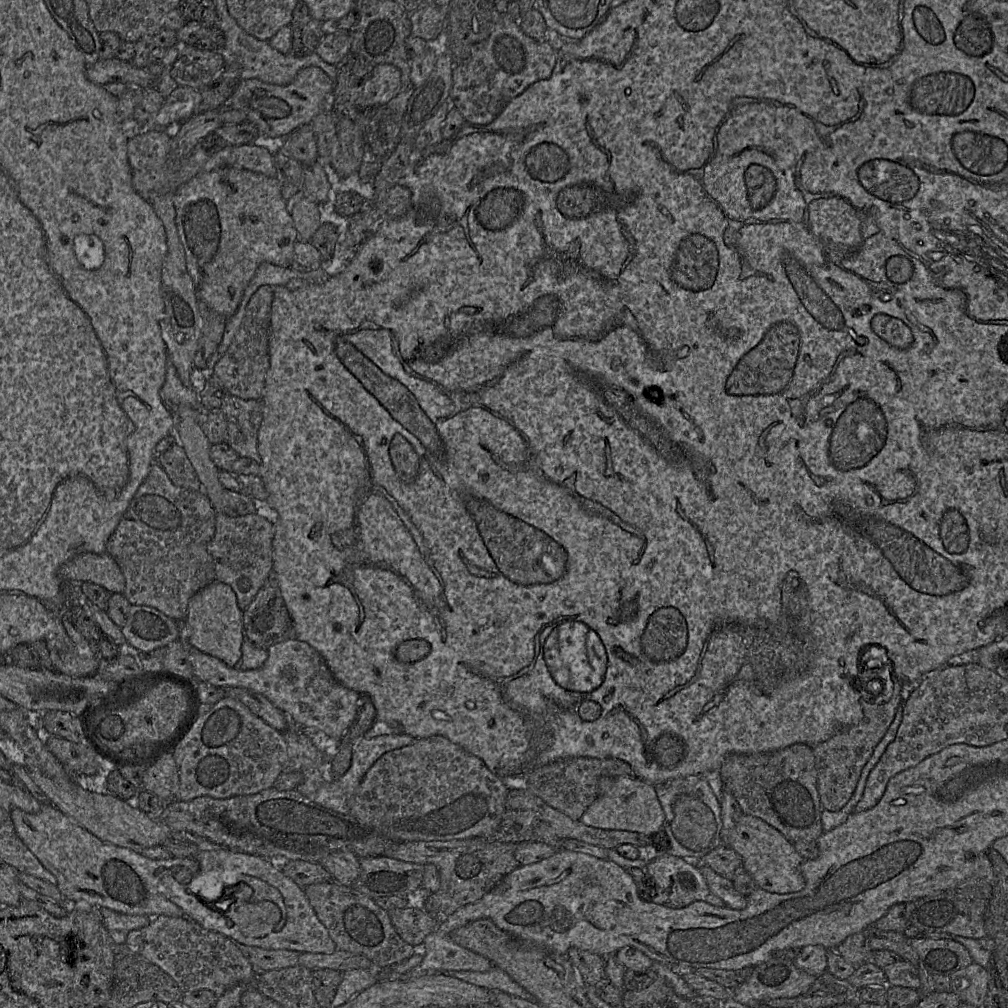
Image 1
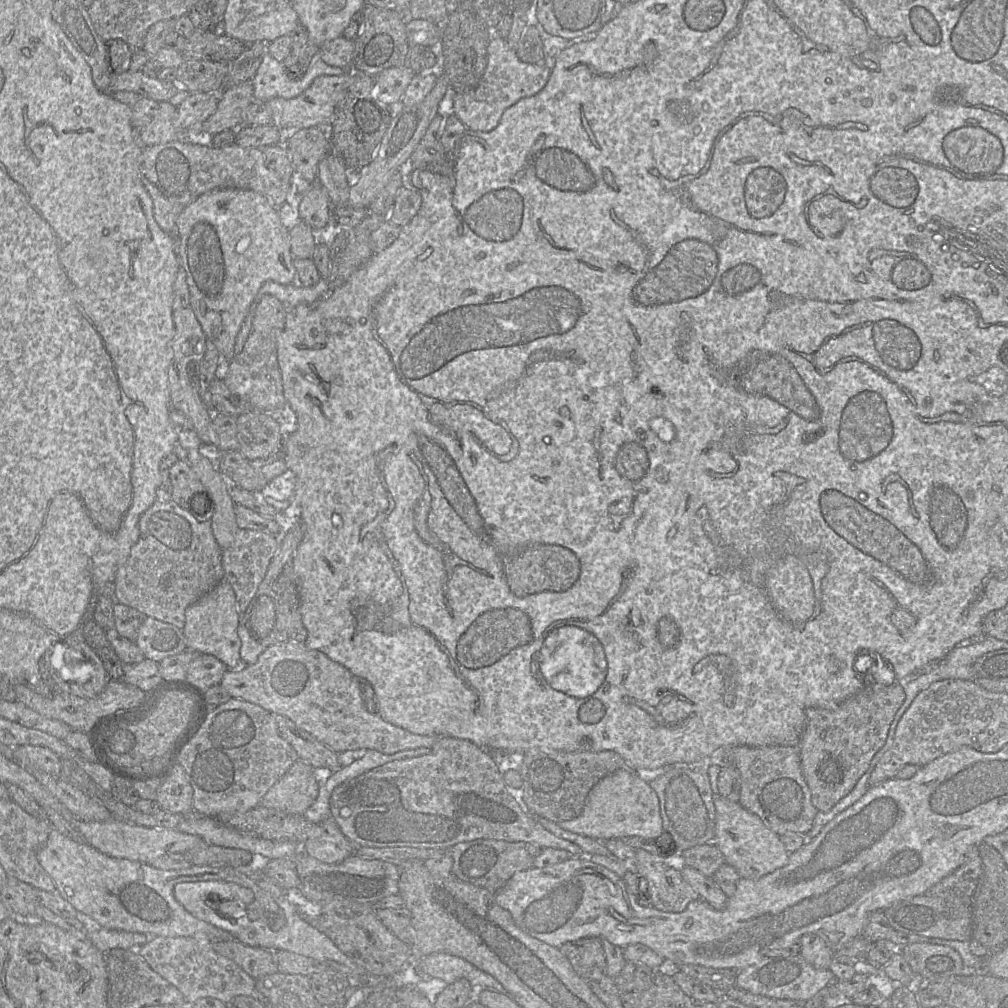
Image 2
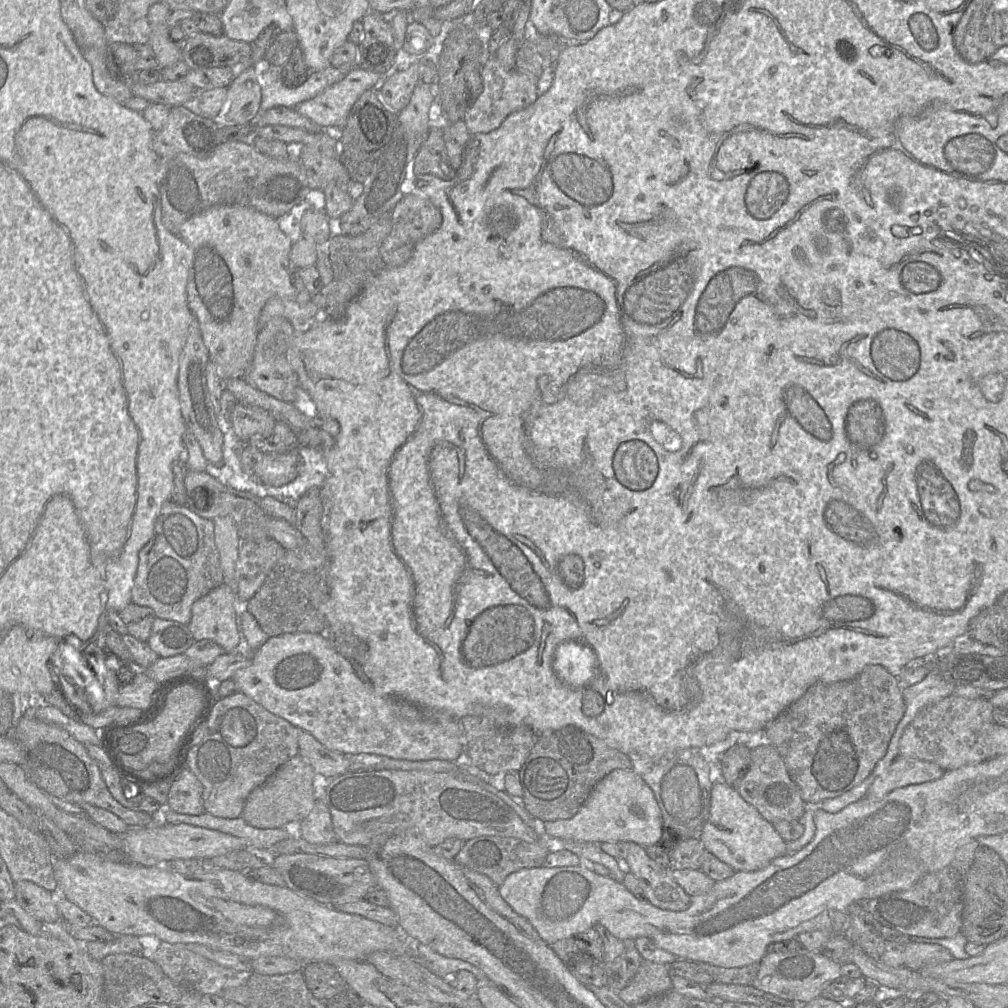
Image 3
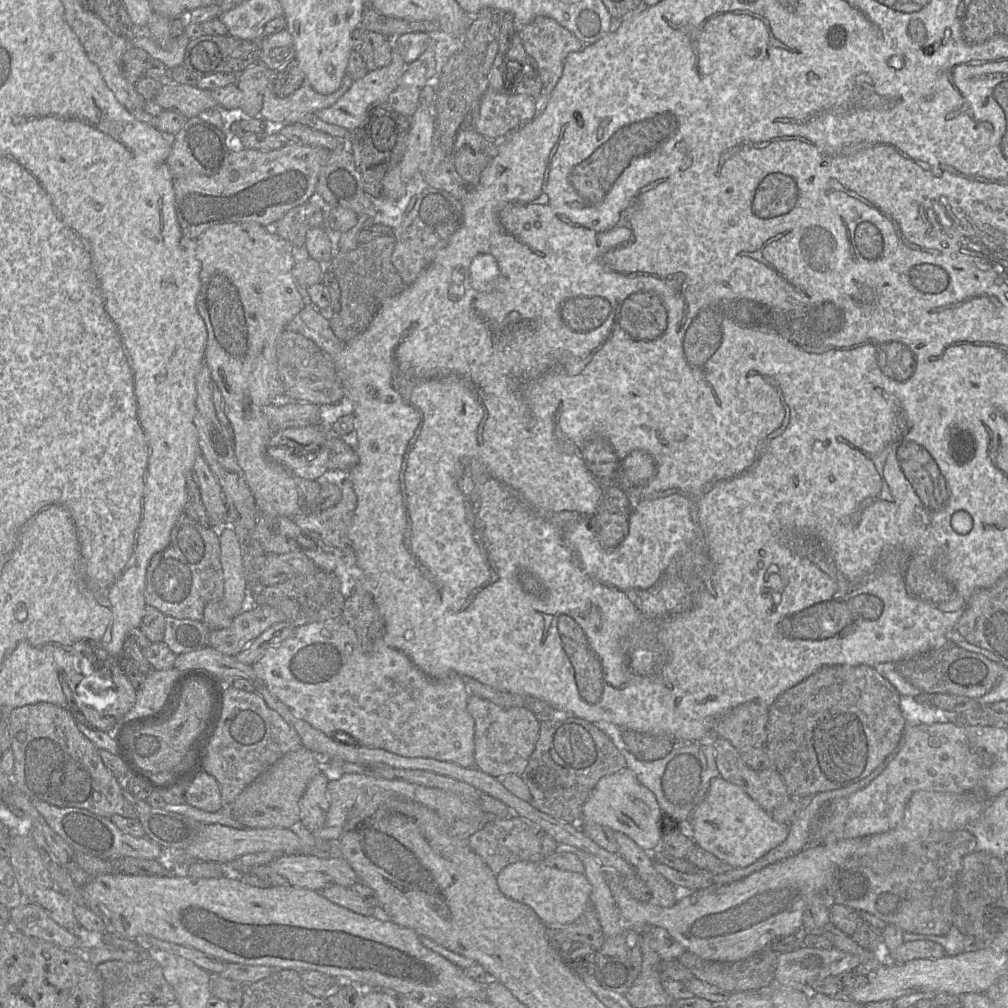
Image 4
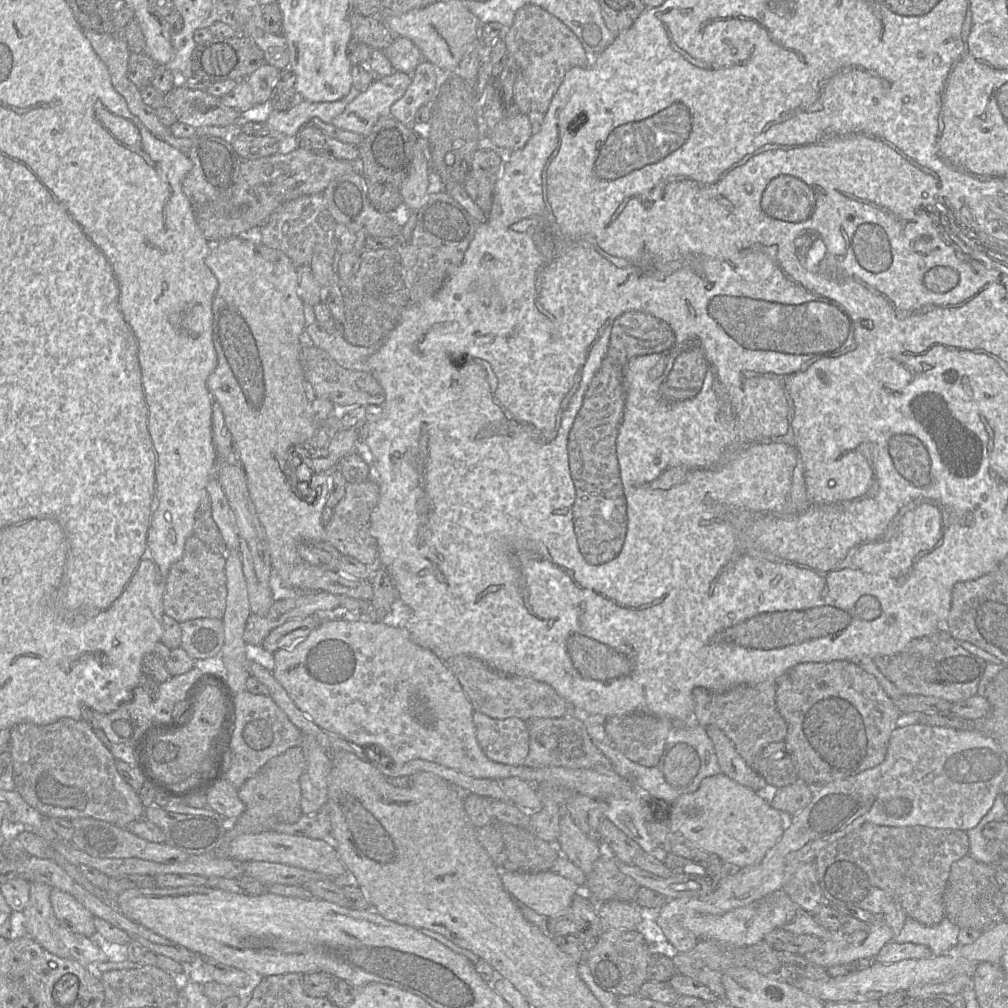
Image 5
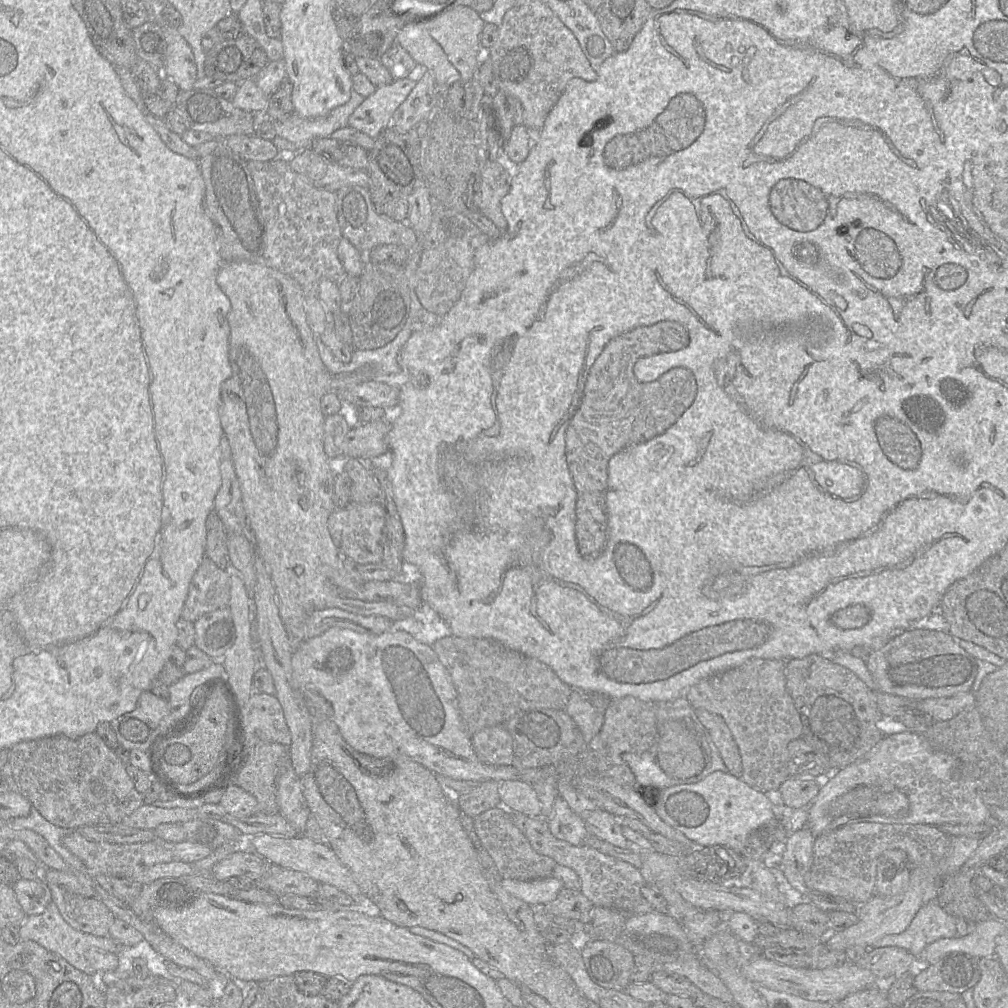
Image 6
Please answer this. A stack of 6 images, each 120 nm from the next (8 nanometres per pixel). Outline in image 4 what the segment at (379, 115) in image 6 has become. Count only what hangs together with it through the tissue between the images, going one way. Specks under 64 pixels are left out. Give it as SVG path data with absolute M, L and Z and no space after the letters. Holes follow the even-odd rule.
M391 39L392 59L389 65L368 73L361 79L353 81L350 88L330 107L316 111L314 114L323 122L347 129L356 130L363 122L370 105L375 102L387 102L389 95L399 85L406 64L397 47L396 39Z

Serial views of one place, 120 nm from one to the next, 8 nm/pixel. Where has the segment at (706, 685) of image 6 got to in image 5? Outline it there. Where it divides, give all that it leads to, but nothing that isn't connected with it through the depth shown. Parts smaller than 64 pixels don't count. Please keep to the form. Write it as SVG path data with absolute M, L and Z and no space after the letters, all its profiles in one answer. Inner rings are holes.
M776 681L741 685L724 693L695 688L695 719L704 728L716 726L723 731L745 762L755 770L756 760L761 751L770 743L783 741L787 734L787 723L776 708L775 693Z

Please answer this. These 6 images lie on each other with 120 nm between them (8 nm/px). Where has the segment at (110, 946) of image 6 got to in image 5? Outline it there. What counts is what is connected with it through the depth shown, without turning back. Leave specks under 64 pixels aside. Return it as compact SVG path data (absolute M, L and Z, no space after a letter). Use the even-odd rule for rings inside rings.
M30 882L29 900L24 908L24 933L37 941L47 951L60 958L69 958L69 952L59 938L59 923L50 902L51 887L42 882Z

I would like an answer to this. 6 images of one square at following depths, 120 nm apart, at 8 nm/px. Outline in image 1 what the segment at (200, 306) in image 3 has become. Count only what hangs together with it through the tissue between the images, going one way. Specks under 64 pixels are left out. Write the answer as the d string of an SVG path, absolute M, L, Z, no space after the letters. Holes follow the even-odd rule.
M239 167L202 172L174 192L173 203L187 269L193 279L197 297L226 318L237 311L245 289L261 263L291 267L294 262L294 245L298 241L298 232L292 213L287 210L277 177L268 177Z

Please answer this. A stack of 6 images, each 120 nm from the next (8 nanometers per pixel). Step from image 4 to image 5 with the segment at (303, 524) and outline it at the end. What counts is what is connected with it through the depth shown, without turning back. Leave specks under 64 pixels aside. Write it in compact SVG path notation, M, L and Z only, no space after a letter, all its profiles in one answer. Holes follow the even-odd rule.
M373 479L347 483L344 497L334 508L330 522L325 525L325 541L332 544L342 555L354 557L365 565L377 565L378 548L376 539L370 531L370 518L379 498L379 485Z

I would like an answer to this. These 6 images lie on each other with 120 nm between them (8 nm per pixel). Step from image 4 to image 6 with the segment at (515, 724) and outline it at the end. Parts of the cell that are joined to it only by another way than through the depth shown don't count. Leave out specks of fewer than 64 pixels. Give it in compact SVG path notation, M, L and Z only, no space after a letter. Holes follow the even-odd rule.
M504 725L485 727L472 736L478 759L490 765L513 763L513 739Z

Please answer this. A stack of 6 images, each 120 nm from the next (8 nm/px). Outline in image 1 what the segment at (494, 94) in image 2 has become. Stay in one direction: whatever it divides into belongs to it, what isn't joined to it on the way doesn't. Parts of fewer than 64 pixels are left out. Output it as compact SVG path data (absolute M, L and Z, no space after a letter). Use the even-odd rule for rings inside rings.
M499 14L497 20L495 20L493 30L489 37L476 44L472 48L471 55L468 59L466 59L464 62L453 62L453 68L452 68L452 88L450 91L449 97L452 99L454 107L459 111L459 113L463 116L465 121L469 124L473 125L487 125L490 124L492 121L495 120L495 118L503 111L505 106L516 96L520 95L526 88L528 88L531 84L544 80L550 77L552 70L556 63L556 55L557 51L555 51L551 45L545 41L545 40L535 40L527 35L524 34L524 32L521 30L519 21L514 21L506 14Z

